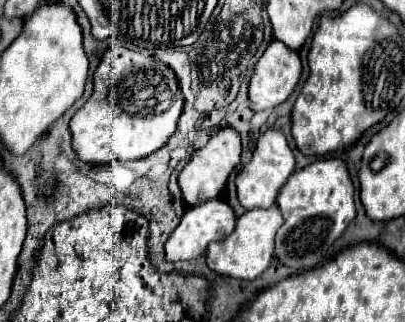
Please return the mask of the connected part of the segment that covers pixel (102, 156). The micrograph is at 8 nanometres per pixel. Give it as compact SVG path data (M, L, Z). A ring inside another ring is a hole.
M111 47L101 59L93 83L93 95L71 119L71 145L77 159L93 165L143 159L161 149L175 133L183 95L173 69L165 63L127 47Z

